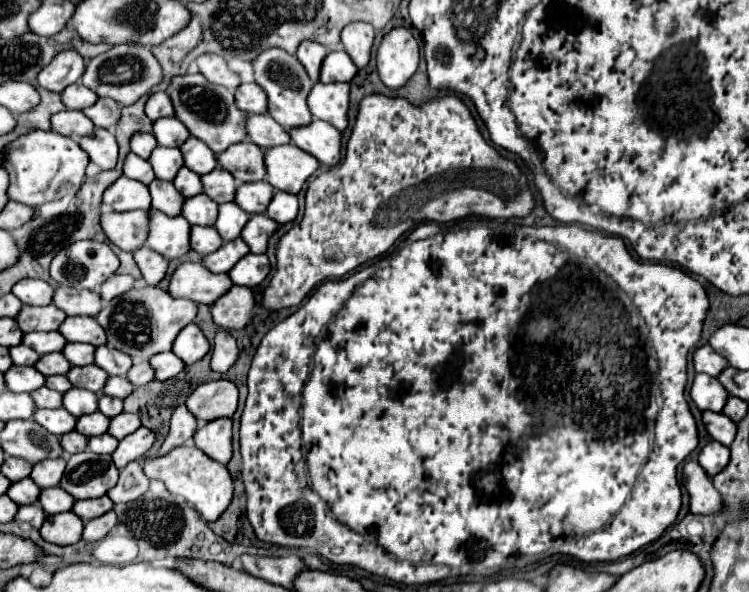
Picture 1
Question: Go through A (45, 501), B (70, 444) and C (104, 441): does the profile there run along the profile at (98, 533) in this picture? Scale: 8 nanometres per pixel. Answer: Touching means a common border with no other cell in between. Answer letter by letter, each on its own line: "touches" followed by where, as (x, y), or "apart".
A: apart
B: apart
C: apart

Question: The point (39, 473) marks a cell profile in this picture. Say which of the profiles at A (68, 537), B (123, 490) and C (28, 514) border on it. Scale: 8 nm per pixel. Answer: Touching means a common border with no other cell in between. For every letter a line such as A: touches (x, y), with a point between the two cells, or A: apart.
A: apart
B: apart
C: apart

